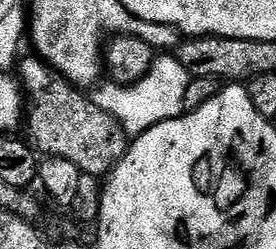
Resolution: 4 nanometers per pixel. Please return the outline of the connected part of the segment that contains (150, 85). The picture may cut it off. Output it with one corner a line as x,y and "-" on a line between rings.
164,53
157,58
150,73
142,81
138,81
133,87
121,87
118,83
105,82
95,92
97,95
94,95
94,102
106,113
113,115
124,126
126,134
135,137
146,133
146,129
162,121
177,119
185,114
184,102
189,82
188,70
180,64
179,58
175,54

